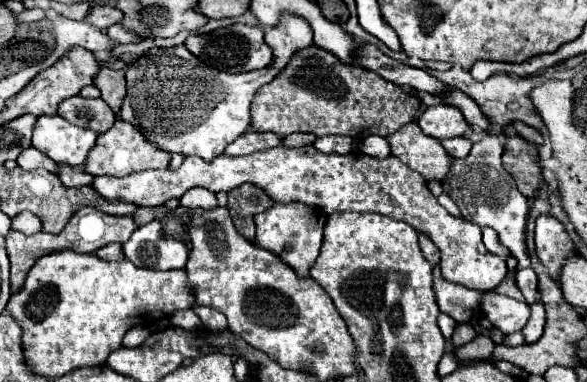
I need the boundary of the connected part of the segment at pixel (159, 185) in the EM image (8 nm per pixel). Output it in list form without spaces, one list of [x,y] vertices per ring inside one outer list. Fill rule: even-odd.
[[[313,144],[299,148],[275,146],[259,150],[247,156],[217,156],[213,162],[205,162],[197,156],[185,156],[179,170],[145,170],[133,172],[125,178],[97,176],[93,188],[105,200],[125,200],[137,206],[161,206],[171,198],[181,198],[191,188],[207,188],[211,192],[229,192],[241,184],[257,184],[277,202],[303,202],[317,206],[327,214],[339,210],[353,212],[377,212],[389,218],[407,222],[417,232],[425,234],[441,252],[441,274],[453,284],[461,284],[479,292],[493,290],[505,276],[505,260],[491,254],[481,242],[481,228],[463,220],[453,218],[431,194],[427,182],[419,172],[413,172],[407,164],[397,160],[397,156],[375,158],[363,152],[349,154],[325,154]],[[313,174],[313,178],[303,178]]]

